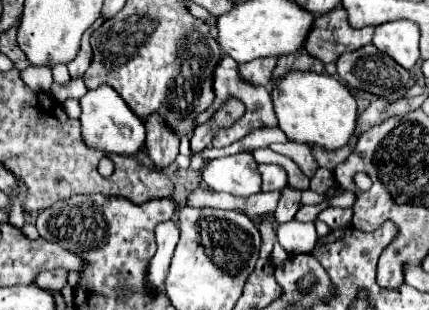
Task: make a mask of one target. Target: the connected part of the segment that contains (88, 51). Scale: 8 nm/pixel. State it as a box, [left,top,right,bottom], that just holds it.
[67,17,104,77]

